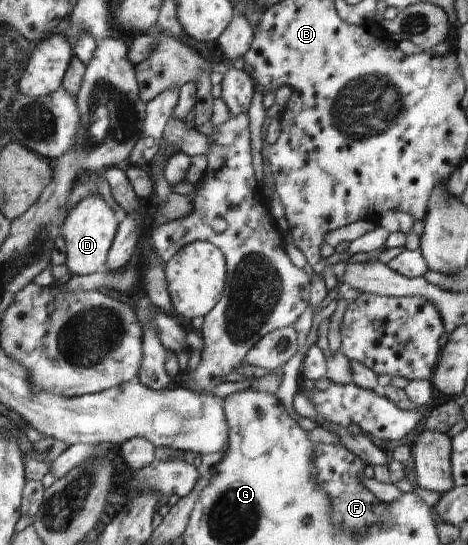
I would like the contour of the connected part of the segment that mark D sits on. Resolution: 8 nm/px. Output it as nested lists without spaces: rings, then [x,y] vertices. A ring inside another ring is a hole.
[[[90,194],[82,198],[72,210],[65,222],[65,233],[63,241],[67,246],[65,266],[69,268],[72,275],[89,275],[96,273],[98,269],[104,268],[112,249],[113,241],[116,240],[118,222],[116,214],[110,210],[110,206],[100,198]]]

